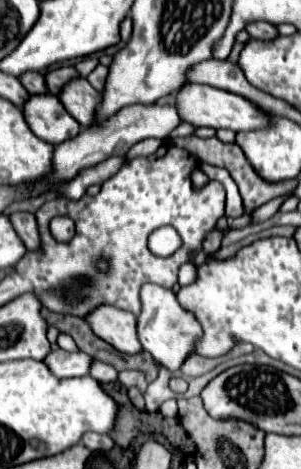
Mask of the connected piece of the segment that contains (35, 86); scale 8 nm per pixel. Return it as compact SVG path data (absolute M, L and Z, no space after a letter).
M25 72L19 76L19 82L27 88L29 94L45 94L45 78L39 72Z

